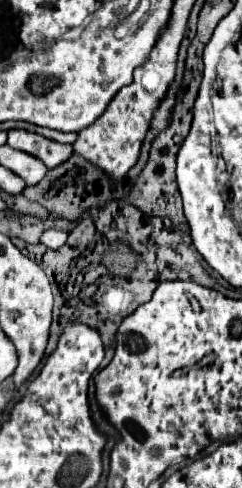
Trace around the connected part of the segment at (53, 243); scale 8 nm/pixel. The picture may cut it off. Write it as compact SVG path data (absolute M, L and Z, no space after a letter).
M48 229L48 231L44 231L44 235L40 237L40 243L46 245L46 247L50 247L50 249L58 249L58 247L62 247L62 245L66 243L66 237L68 237L66 231Z

